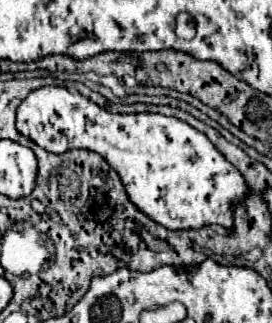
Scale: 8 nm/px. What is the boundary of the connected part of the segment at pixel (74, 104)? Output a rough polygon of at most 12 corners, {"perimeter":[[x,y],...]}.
{"perimeter":[[60,86],[16,128],[54,154],[86,148],[168,230],[238,202],[242,174],[202,132],[112,114]]}

